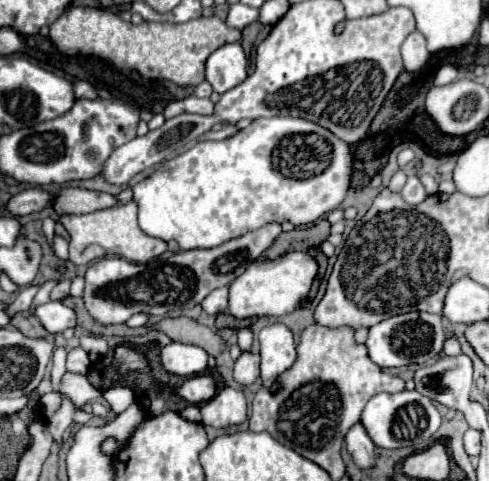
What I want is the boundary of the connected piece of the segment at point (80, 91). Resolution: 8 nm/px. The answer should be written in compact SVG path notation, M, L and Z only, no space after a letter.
M73 81L73 93L77 99L81 97L87 97L87 99L95 99L97 93L95 93L95 87L87 81Z

